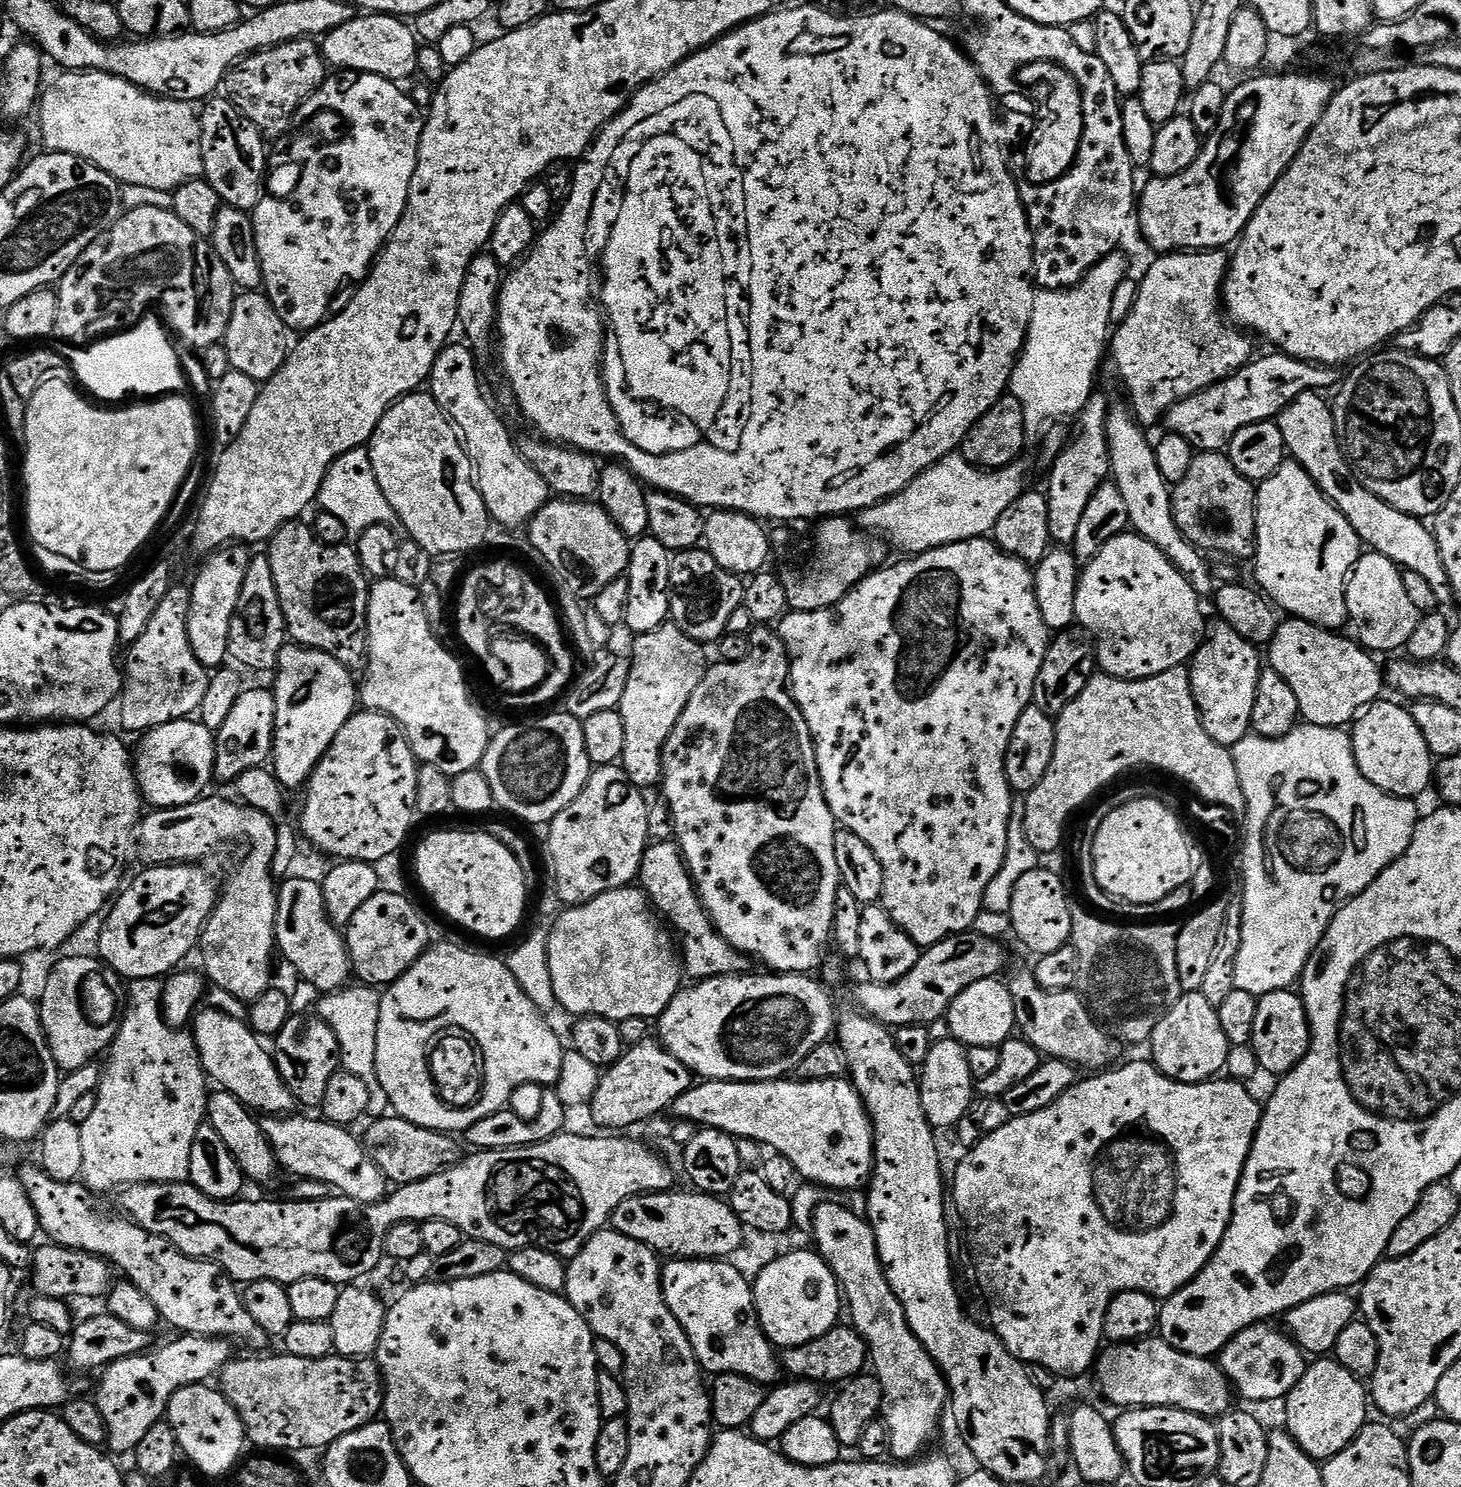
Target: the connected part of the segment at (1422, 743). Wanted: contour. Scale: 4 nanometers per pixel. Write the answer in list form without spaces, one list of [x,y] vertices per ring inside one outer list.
[[[1377,702],[1367,709],[1355,721],[1351,729],[1352,756],[1358,762],[1358,770],[1365,780],[1374,782],[1383,792],[1391,796],[1403,796],[1405,798],[1419,797],[1419,792],[1427,790],[1434,780],[1434,757],[1432,751],[1426,746],[1426,738],[1422,738],[1422,730],[1414,722],[1411,711],[1400,704],[1384,704]]]

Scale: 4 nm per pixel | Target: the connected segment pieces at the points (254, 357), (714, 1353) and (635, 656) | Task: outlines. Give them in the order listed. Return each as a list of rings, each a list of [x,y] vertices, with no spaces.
[[[244,290],[237,295],[228,329],[223,338],[224,349],[230,358],[230,369],[233,372],[246,374],[246,378],[254,378],[263,382],[274,378],[278,370],[286,362],[290,351],[290,330],[282,318],[278,318],[278,310],[268,301],[260,290]]]
[[[672,1258],[662,1269],[666,1306],[681,1323],[686,1338],[690,1338],[696,1361],[705,1373],[742,1374],[761,1386],[775,1385],[781,1379],[782,1364],[760,1325],[749,1277],[747,1280],[727,1259]]]
[[[666,622],[649,632],[641,632],[632,644],[628,660],[626,694],[618,709],[626,726],[626,746],[622,746],[619,763],[636,788],[649,790],[661,783],[662,758],[666,738],[674,730],[690,694],[698,690],[698,682],[706,671],[706,661],[697,641],[691,640],[678,625]]]

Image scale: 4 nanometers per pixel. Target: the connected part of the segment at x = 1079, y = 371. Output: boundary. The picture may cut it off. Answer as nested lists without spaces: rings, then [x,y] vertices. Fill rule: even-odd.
[[[1123,251],[1111,252],[1098,266],[1094,266],[1080,280],[1074,288],[1062,288],[1059,292],[1047,290],[1037,291],[1034,298],[1034,314],[1030,318],[1028,338],[1024,341],[1024,348],[1020,358],[1016,361],[1016,369],[1012,371],[1011,395],[1022,402],[1024,415],[1024,431],[1043,433],[1049,426],[1057,422],[1064,422],[1067,416],[1079,417],[1086,406],[1086,402],[1094,395],[1092,383],[1096,380],[1096,371],[1100,368],[1100,359],[1105,359],[1106,345],[1110,340],[1110,329],[1113,322],[1110,316],[1111,303],[1118,286],[1129,279],[1128,260],[1123,256]]]

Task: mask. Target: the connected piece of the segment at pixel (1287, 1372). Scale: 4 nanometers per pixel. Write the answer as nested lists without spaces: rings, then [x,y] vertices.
[[[1276,1322],[1251,1324],[1242,1330],[1218,1353],[1220,1369],[1226,1374],[1228,1383],[1244,1400],[1264,1404],[1267,1400],[1283,1401],[1302,1378],[1306,1367],[1306,1354],[1295,1340]]]

